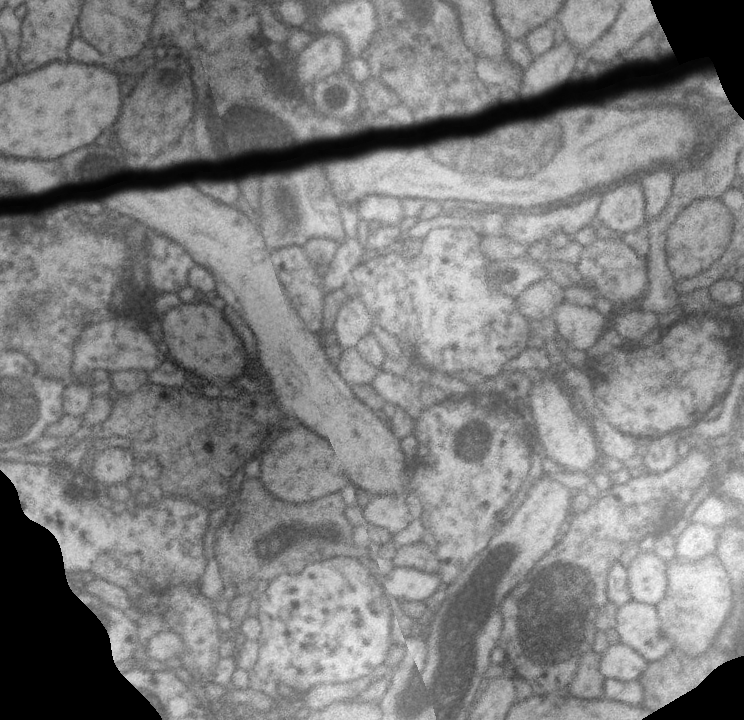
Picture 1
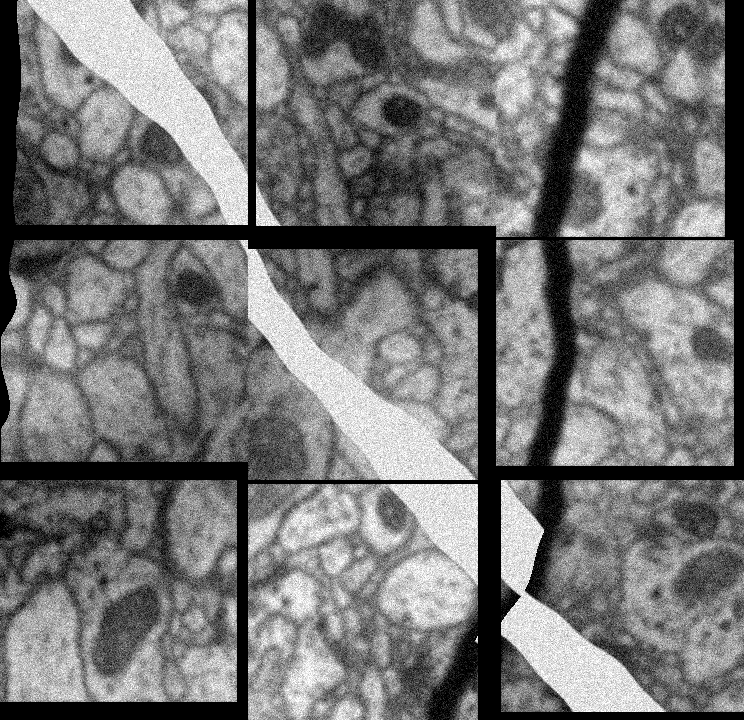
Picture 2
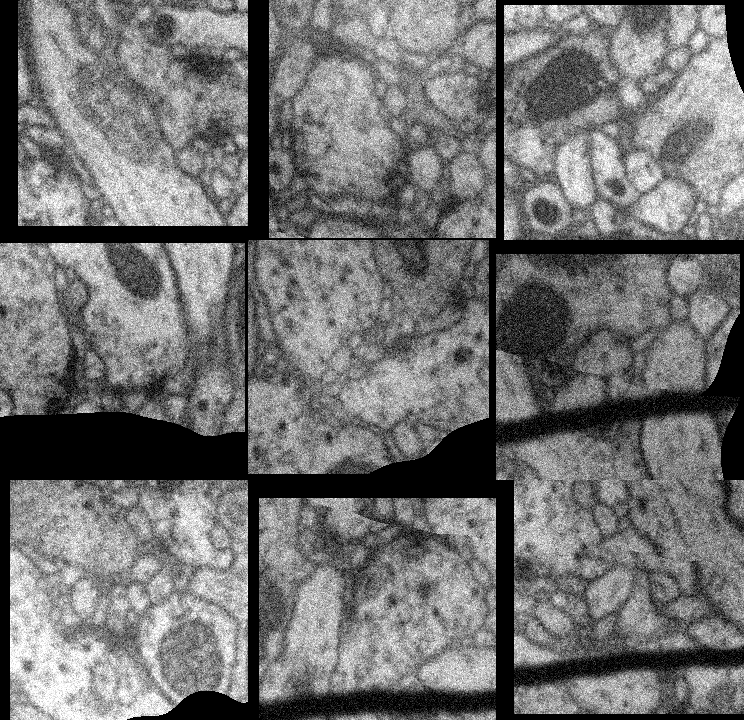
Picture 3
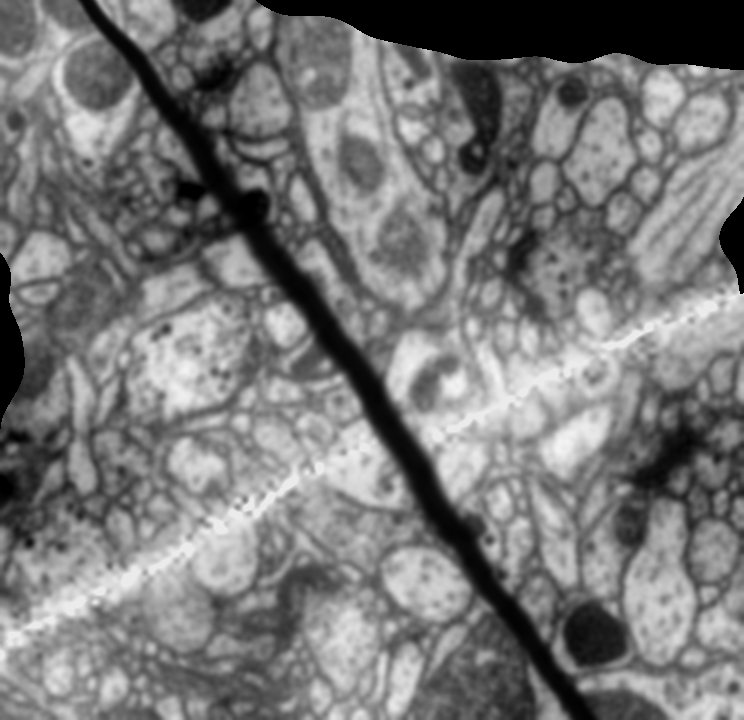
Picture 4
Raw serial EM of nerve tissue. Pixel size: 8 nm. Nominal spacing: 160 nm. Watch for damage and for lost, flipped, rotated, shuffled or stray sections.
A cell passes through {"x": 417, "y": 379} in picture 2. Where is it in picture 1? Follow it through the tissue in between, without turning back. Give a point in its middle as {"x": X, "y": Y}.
{"x": 295, "y": 201}

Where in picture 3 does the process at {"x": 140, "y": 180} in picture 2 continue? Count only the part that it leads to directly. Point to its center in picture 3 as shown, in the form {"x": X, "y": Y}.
{"x": 574, "y": 175}

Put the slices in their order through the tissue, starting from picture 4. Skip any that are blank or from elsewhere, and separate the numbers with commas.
4, 1, 3, 2

